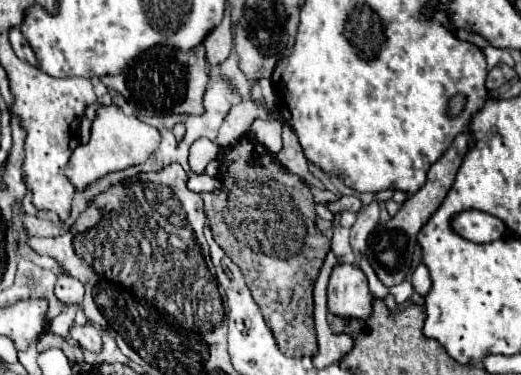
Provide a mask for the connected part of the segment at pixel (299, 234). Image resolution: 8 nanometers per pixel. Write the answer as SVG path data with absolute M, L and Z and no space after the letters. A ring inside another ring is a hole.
M242 135L234 145L230 145L226 157L222 157L222 173L218 175L218 179L220 189L200 193L214 241L246 277L246 285L264 315L264 321L272 327L278 349L286 357L314 357L318 353L318 339L312 317L312 287L324 257L330 251L330 239L324 237L316 227L314 199L306 181L300 175L286 171L276 161L276 157L268 153L264 145L256 143L250 135Z

